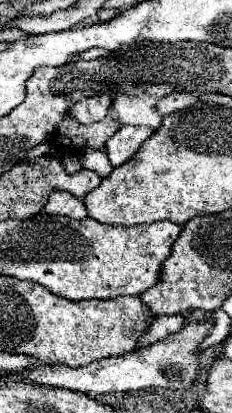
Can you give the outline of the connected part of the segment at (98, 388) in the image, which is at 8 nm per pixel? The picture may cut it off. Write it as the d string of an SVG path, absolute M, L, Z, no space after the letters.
M187 323L179 333L169 335L163 341L153 343L151 347L145 347L141 351L131 351L121 357L107 357L93 361L85 367L67 367L67 365L37 365L33 369L21 369L19 375L37 385L51 385L51 387L63 387L71 391L85 393L89 397L113 393L113 391L137 391L137 389L149 389L149 387L163 387L163 389L189 389L195 383L197 375L197 355L199 355L199 341L203 341L203 323Z

